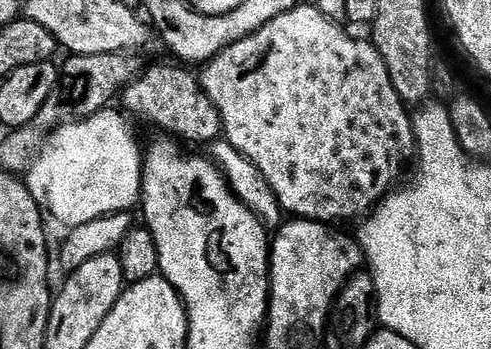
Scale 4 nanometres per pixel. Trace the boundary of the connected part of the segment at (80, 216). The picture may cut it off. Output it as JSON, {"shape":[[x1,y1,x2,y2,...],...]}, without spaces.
{"shape":[[107,108,59,126,34,157,33,164,24,175,24,183,47,215,50,213,66,228,73,228,86,224,88,220,103,218,106,214,133,211,142,197,143,161,143,147,138,147,138,138,130,131,129,124,113,108]]}

